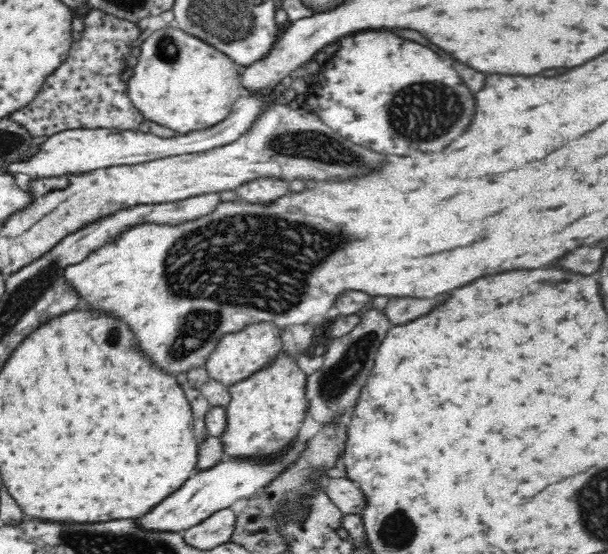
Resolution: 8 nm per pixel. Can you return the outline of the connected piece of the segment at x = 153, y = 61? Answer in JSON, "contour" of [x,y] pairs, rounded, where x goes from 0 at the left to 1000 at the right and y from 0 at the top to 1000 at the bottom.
{"contour":[[[286,43],[273,51],[253,54],[235,74],[227,116],[220,121],[220,134],[209,146],[217,188],[238,211],[242,220],[253,220],[278,229],[294,242],[313,240],[329,233],[349,229],[375,211],[385,186],[398,171],[401,159],[395,152],[395,135],[388,125],[388,112],[352,83],[293,52]]]}

